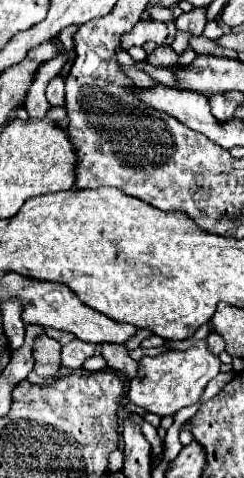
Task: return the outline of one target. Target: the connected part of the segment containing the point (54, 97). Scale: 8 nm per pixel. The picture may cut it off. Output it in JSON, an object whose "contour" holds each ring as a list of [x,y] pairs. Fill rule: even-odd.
{"contour":[[[57,75],[49,81],[47,85],[47,101],[53,107],[63,107],[65,105],[65,93],[63,93],[63,79]]]}

